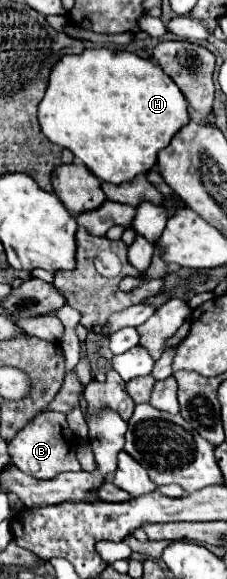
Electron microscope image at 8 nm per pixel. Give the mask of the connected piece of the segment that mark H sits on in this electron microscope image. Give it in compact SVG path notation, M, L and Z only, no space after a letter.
M101 47L85 49L81 55L65 55L53 65L45 97L37 107L37 119L51 143L67 147L101 181L125 183L139 173L147 173L157 163L159 149L167 147L171 137L189 121L189 111L181 89L169 81L169 75L159 65L129 51Z

